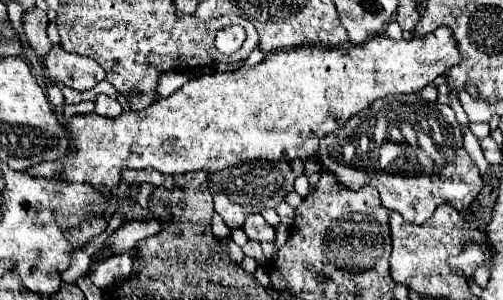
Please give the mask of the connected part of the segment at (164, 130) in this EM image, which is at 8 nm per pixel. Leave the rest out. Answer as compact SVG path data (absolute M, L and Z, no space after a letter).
M437 28L433 30L431 34L427 34L425 38L403 38L403 40L391 40L389 36L375 36L359 46L353 46L353 44L343 44L343 46L335 46L335 48L323 48L323 46L299 46L299 48L293 48L293 50L279 50L275 54L269 54L265 56L263 62L259 62L257 66L251 66L251 68L239 68L239 70L233 70L233 72L211 72L211 74L203 74L195 80L189 80L187 84L183 84L179 90L175 90L171 96L167 98L161 98L157 102L153 102L151 106L147 106L145 110L125 110L121 112L117 118L105 118L105 116L99 116L95 112L91 114L83 114L83 116L75 116L65 128L69 132L69 138L75 138L77 144L75 144L75 154L71 160L65 162L65 168L61 172L61 178L65 180L71 180L71 182L89 182L93 184L97 190L101 192L111 192L115 186L119 186L119 180L121 180L121 172L127 170L127 168L155 168L159 172L165 172L165 174L185 174L185 172L193 172L193 170L203 170L203 172L217 172L217 170L225 170L225 168L233 168L233 166L243 166L245 162L251 162L251 160L273 160L273 162L281 162L281 160L295 160L295 158L301 158L301 160L307 160L311 156L317 154L317 148L319 148L319 140L325 138L327 134L335 132L337 128L345 126L345 120L349 120L351 116L355 116L357 112L365 110L367 106L371 106L375 100L383 98L383 96L389 96L389 94L409 94L409 92L421 92L429 82L433 82L437 76L445 74L451 66L459 64L461 62L461 56L457 52L457 46L455 46L455 40L451 38L451 30L449 28Z

